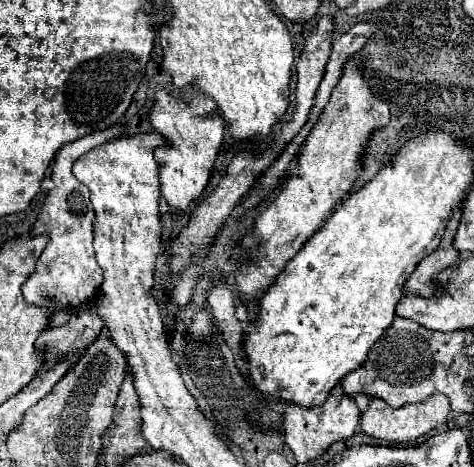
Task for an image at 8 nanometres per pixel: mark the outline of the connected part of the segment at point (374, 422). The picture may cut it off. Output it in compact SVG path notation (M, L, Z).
M436 393L432 397L428 397L422 403L414 403L414 405L406 405L400 409L392 409L386 401L372 397L368 409L362 413L360 419L360 431L364 435L370 435L374 439L384 439L388 443L408 443L408 441L416 441L418 437L430 433L432 429L440 427L446 423L446 417L450 413L450 403L448 397Z

